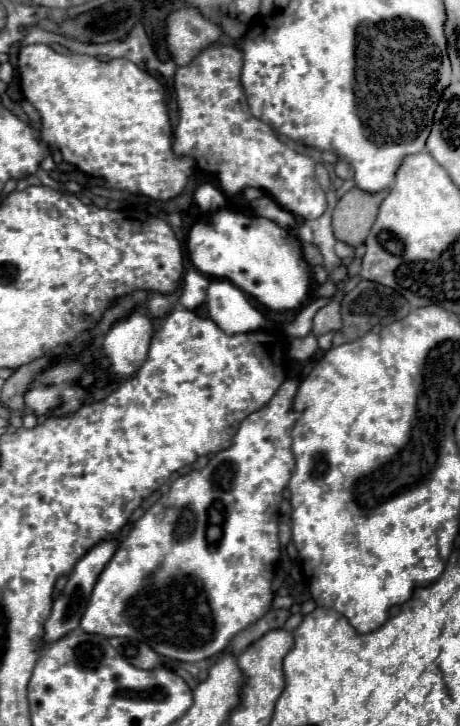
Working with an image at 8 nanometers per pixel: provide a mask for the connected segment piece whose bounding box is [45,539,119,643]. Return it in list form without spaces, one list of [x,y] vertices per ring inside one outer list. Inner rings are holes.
[[[111,539],[111,541],[103,541],[103,543],[97,543],[95,547],[91,547],[91,551],[87,551],[87,555],[83,555],[83,559],[79,559],[79,563],[73,567],[73,573],[69,575],[69,581],[61,593],[59,599],[55,599],[55,605],[53,605],[53,611],[51,611],[51,617],[49,621],[45,623],[45,641],[47,643],[53,643],[57,639],[61,639],[63,635],[67,635],[69,631],[77,629],[79,627],[79,619],[83,617],[83,611],[85,611],[85,605],[91,597],[91,591],[95,587],[95,579],[99,577],[99,571],[103,571],[103,567],[107,565],[107,559],[111,559],[111,555],[115,555],[115,547],[119,545],[119,541]]]

